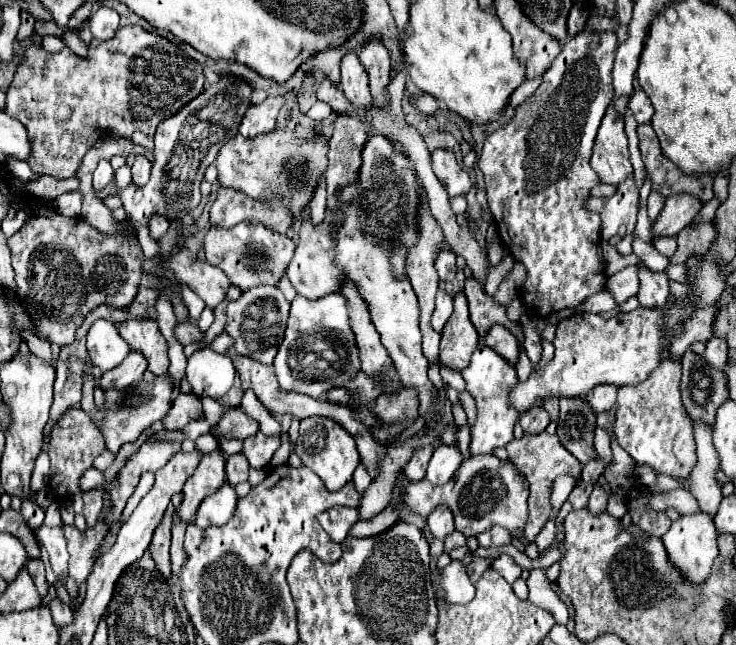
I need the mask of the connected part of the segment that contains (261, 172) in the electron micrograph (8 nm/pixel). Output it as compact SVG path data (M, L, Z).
M274 129L254 139L244 139L238 133L234 139L224 143L216 157L218 181L224 187L244 191L252 199L274 199L274 195L282 195L286 207L290 207L292 215L298 217L298 213L308 205L318 177L326 171L326 145L324 137L306 143L286 129Z

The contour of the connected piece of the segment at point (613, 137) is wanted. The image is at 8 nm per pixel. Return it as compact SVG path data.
M614 105L608 107L602 119L602 125L594 141L590 165L598 173L600 181L610 185L618 185L632 171L624 121L620 113L614 109Z

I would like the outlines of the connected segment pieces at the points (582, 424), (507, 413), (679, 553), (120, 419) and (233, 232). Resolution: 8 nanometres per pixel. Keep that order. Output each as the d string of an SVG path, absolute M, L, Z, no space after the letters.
M586 397L560 399L560 419L556 435L580 463L588 463L598 457L594 449L594 429L596 413L590 403L586 403Z
M480 343L472 355L470 365L466 367L466 371L462 375L466 379L466 387L468 387L470 395L478 403L478 421L472 427L470 453L472 455L492 453L496 447L504 447L508 441L514 439L514 425L518 421L518 411L514 407L510 407L510 389L518 383L516 365L508 363L494 349Z
M698 511L692 515L680 515L672 523L668 533L662 537L662 541L664 541L664 547L666 547L672 563L676 563L676 567L680 567L682 575L692 583L702 583L710 575L712 561L718 555L716 537L718 537L718 531L714 527L714 517L708 515L706 511Z
M146 371L138 383L132 383L128 389L122 391L106 391L106 413L100 411L100 415L94 419L96 427L102 431L106 439L106 447L112 453L118 453L118 449L128 443L136 441L142 431L116 431L116 427L134 427L144 429L166 415L172 407L172 393L174 393L174 381L170 375L152 375Z
M238 223L232 229L212 227L206 235L206 261L224 269L230 283L246 291L258 283L276 285L294 255L294 241L282 233L270 231L260 223Z

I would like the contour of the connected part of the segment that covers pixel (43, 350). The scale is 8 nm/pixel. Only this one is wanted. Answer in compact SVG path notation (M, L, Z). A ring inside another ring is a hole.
M20 329L20 335L28 341L28 347L32 353L40 355L42 359L52 359L52 349L50 349L50 343L44 341L44 339L38 339L32 331L28 329Z

